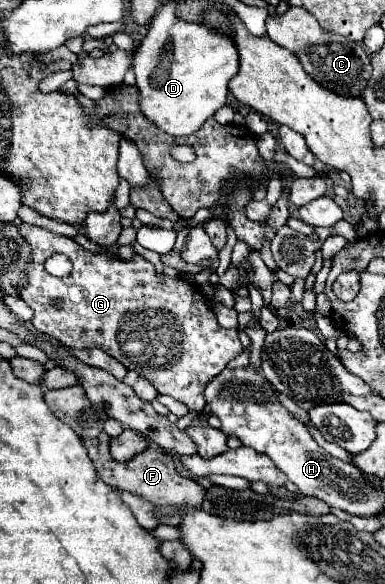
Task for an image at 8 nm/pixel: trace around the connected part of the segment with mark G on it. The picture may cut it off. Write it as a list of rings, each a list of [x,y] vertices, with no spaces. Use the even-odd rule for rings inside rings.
[[[21,223],[21,225],[19,225],[19,233],[21,233],[21,237],[23,237],[23,239],[29,243],[29,247],[31,247],[31,259],[29,259],[27,265],[25,265],[25,277],[27,277],[27,281],[23,283],[21,299],[33,309],[31,325],[33,325],[39,333],[53,337],[57,343],[61,343],[61,345],[65,345],[65,347],[69,347],[69,349],[95,349],[95,347],[99,347],[99,349],[103,349],[105,353],[109,353],[113,359],[117,359],[121,365],[125,365],[129,371],[135,371],[135,373],[139,373],[141,377],[145,377],[161,395],[171,395],[173,399],[183,401],[191,411],[203,411],[203,409],[205,409],[207,401],[205,401],[205,397],[203,397],[203,389],[207,387],[207,383],[209,383],[213,377],[219,375],[219,371],[225,369],[225,365],[227,365],[231,359],[235,359],[237,355],[243,353],[243,345],[241,345],[241,341],[239,341],[237,329],[223,329],[223,327],[217,323],[215,311],[213,311],[213,307],[211,307],[211,301],[205,299],[205,297],[199,293],[199,289],[195,289],[195,287],[197,287],[195,283],[187,283],[187,281],[181,279],[181,277],[163,277],[163,279],[161,279],[161,277],[157,275],[153,263],[149,263],[149,261],[147,261],[145,257],[141,257],[139,253],[135,253],[135,255],[133,255],[131,259],[127,259],[127,261],[125,261],[125,259],[115,259],[115,257],[111,257],[111,255],[87,251],[87,249],[79,247],[73,239],[69,239],[69,237],[65,237],[65,235],[55,235],[55,233],[47,231],[47,229],[41,229],[41,227],[35,227],[35,225],[29,225],[29,223]],[[53,253],[65,253],[65,255],[71,259],[71,263],[73,263],[71,275],[67,275],[67,277],[61,279],[61,277],[53,277],[53,275],[49,275],[49,273],[45,271],[43,263],[45,263],[45,259],[51,257]],[[53,299],[61,299],[61,301],[63,301],[63,307],[57,309],[57,307],[53,305]]]

